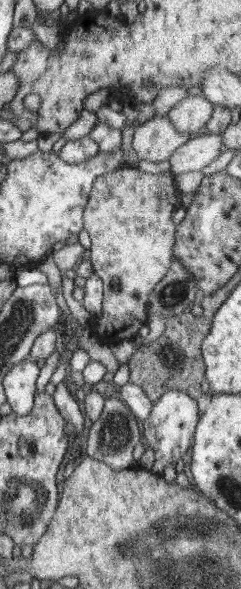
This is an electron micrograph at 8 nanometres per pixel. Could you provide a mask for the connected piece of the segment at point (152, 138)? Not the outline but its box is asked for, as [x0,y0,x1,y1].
[131,115,190,163]

